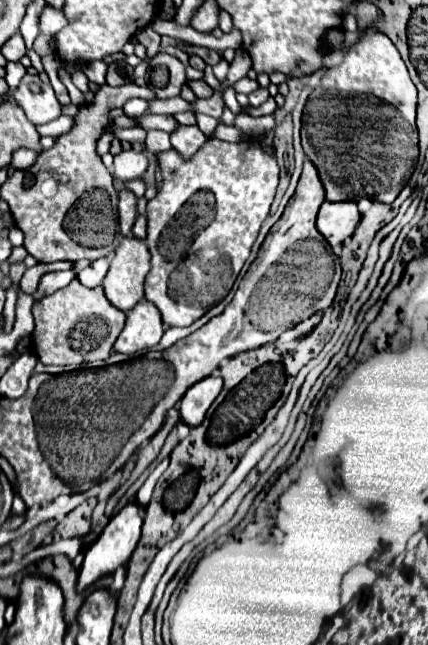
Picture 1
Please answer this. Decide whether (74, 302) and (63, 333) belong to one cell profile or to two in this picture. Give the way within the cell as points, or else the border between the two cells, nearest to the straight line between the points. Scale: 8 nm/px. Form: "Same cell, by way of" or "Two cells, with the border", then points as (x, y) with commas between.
Same cell, by way of (73, 319)

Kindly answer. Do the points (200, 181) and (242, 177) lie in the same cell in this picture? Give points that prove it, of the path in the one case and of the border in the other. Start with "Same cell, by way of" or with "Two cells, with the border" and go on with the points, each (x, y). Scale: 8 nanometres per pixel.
Same cell, by way of (221, 191), (237, 201), (241, 188)

